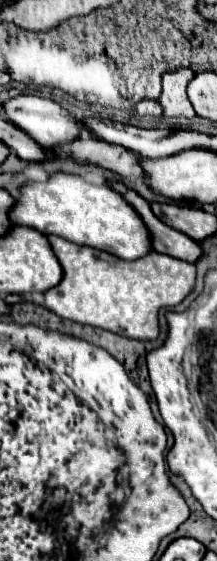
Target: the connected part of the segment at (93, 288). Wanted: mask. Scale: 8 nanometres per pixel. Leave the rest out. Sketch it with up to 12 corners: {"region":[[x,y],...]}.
{"region":[[56,235],[64,277],[44,293],[62,319],[156,339],[194,265],[126,261]]}

